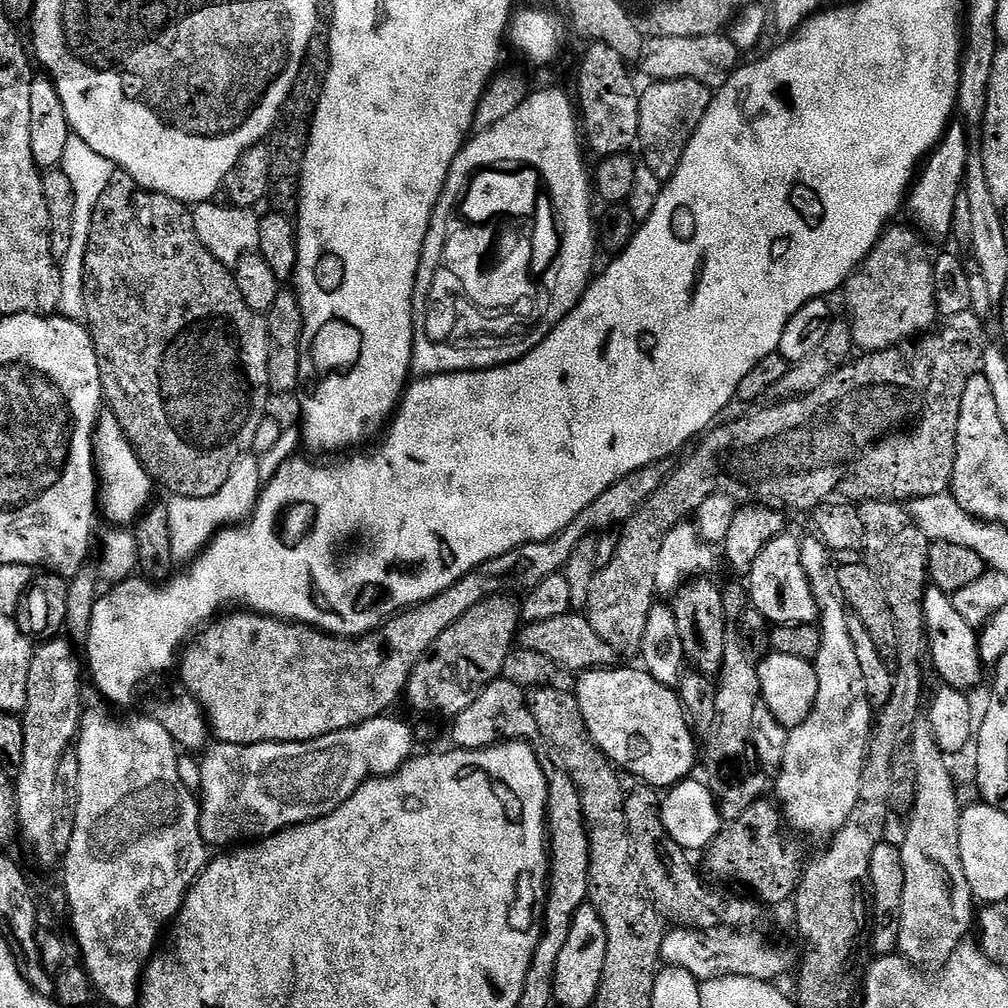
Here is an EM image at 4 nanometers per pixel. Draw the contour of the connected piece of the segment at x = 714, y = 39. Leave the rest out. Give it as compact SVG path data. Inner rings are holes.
M727 35L699 36L698 38L666 38L665 36L652 36L645 43L644 51L638 57L638 65L649 77L649 81L657 80L693 80L702 82L706 87L719 90L736 71L741 63L741 49L734 46L734 42Z

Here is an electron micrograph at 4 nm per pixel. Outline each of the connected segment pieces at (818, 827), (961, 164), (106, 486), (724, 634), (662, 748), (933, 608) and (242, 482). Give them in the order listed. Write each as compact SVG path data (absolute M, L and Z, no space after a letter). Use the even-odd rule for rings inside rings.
M805 535L801 539L800 553L802 566L806 570L808 581L812 583L812 593L816 595L816 603L820 605L818 617L820 649L814 661L818 694L809 717L788 733L786 758L782 758L780 771L775 773L774 788L776 784L775 799L778 801L784 823L791 831L793 828L794 831L801 832L801 834L796 833L801 837L831 838L838 830L842 830L846 818L850 818L850 810L854 810L858 802L858 786L862 786L862 770L868 757L868 743L872 737L874 709L866 694L866 682L862 682L862 669L858 666L858 658L854 655L854 641L850 638L848 625L849 613L846 611L843 599L834 591L830 568L828 572L828 559L830 559L828 547L822 543L819 535L811 535L808 537Z
M951 123L936 150L929 153L921 165L909 189L906 210L910 212L911 223L929 245L942 244L953 235L954 205L956 196L963 189L964 174L968 167L970 145L967 134L967 127L963 123Z
M111 410L101 411L96 421L96 433L92 439L92 451L98 469L99 499L102 501L102 516L112 526L132 526L140 519L153 499L154 481L136 456L132 444L126 438L118 418Z
M695 578L689 580L679 591L675 593L674 600L676 600L676 605L673 606L672 612L674 615L674 623L678 626L678 635L682 638L682 650L684 651L684 659L695 671L702 673L704 676L715 677L720 671L722 666L722 658L724 657L724 651L728 649L730 643L730 637L728 637L728 624L730 624L730 618L724 612L724 593L722 591L721 585L716 585L712 578Z
M620 667L593 668L579 673L574 695L582 710L586 730L600 748L600 753L611 760L617 769L623 770L629 776L636 776L639 780L645 780L650 787L657 790L672 789L681 780L689 779L693 775L692 767L698 764L694 729L688 723L679 695L673 689L662 686L662 682L645 672L643 667Z
M931 586L924 589L924 625L928 631L930 664L936 667L937 674L944 679L943 683L962 693L967 693L968 688L978 687L982 670L978 632L955 610L949 593Z
M249 454L238 458L238 462L230 466L226 482L216 494L210 494L210 498L172 496L167 501L167 505L170 514L169 534L173 561L191 561L204 551L208 541L217 532L247 521L251 517L252 509L255 508L261 491L260 462L255 455Z

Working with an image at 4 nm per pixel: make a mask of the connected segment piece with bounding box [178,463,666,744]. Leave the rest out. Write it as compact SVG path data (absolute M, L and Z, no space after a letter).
M663 463L651 464L642 470L634 470L630 474L626 474L626 478L614 482L614 486L610 486L610 490L602 490L602 494L598 494L598 498L594 498L594 502L590 502L590 506L586 506L586 510L582 510L582 514L578 514L578 518L574 518L574 522L570 522L570 526L566 526L558 534L550 537L548 540L535 540L533 544L519 544L514 550L510 550L498 558L482 562L477 568L466 573L458 582L454 582L454 586L442 590L437 596L430 598L426 602L417 604L415 608L407 609L401 612L400 615L393 616L391 620L385 622L384 627L377 628L375 632L367 632L364 636L357 636L355 638L349 638L347 636L329 636L328 633L321 632L319 628L311 628L308 624L294 624L290 620L282 620L274 616L262 616L260 613L251 610L229 611L227 614L224 614L229 614L229 616L221 615L219 618L213 619L211 623L209 623L207 627L205 627L203 631L201 631L199 635L183 649L182 655L178 660L178 669L180 668L181 680L179 683L182 685L183 691L191 694L191 696L196 699L197 703L200 704L201 710L208 719L208 727L211 735L222 744L305 744L307 740L317 740L320 736L341 732L347 728L358 726L367 720L373 720L374 718L383 716L389 710L392 710L388 708L394 707L399 700L401 703L402 697L405 695L408 687L408 679L414 670L414 666L416 666L420 659L427 654L430 650L430 646L434 646L434 642L438 642L442 630L450 630L450 626L454 626L454 622L458 622L458 618L462 618L462 614L466 614L466 610L474 610L474 606L478 606L478 602L489 600L491 596L516 594L512 592L527 594L530 590L534 590L534 586L538 586L538 582L543 582L545 578L555 576L561 570L564 570L567 566L567 560L572 555L574 548L578 546L578 542L581 542L582 539L586 539L587 536L605 532L608 528L616 528L617 526L623 525L625 520L629 520L629 518L631 518L631 516L648 501L650 494L654 494L654 490L658 490L665 482L666 468L664 472L664 467L665 465Z

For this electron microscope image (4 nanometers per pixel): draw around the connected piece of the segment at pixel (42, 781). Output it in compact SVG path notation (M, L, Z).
M48 638L43 641L33 651L32 661L30 662L30 670L28 671L28 677L26 678L26 706L24 707L22 713L22 719L24 725L22 726L22 770L19 774L14 777L14 787L16 790L16 823L18 825L18 836L19 839L24 839L24 844L41 860L44 864L57 863L58 853L54 848L53 841L53 795L54 795L54 782L56 780L58 762L62 758L65 751L73 747L74 741L77 739L78 733L80 731L80 721L82 719L82 707L80 708L80 668L76 662L77 649L69 643L67 639L62 638Z

